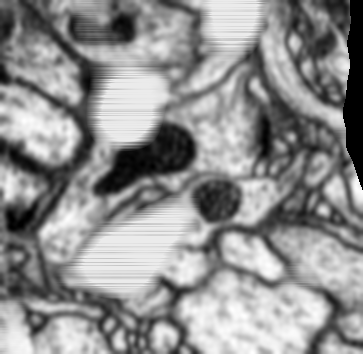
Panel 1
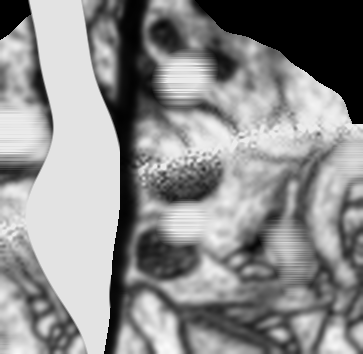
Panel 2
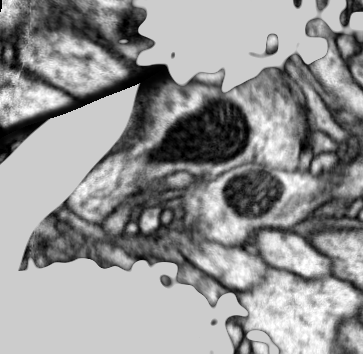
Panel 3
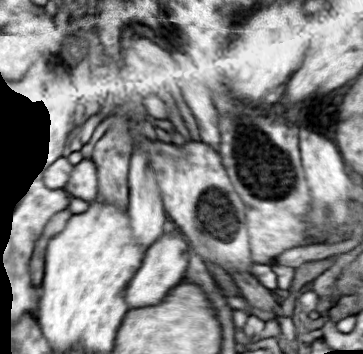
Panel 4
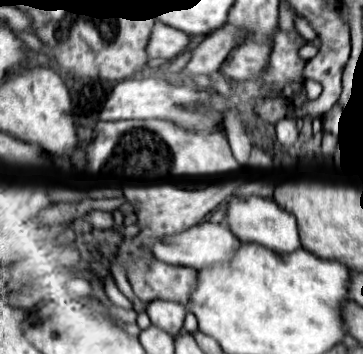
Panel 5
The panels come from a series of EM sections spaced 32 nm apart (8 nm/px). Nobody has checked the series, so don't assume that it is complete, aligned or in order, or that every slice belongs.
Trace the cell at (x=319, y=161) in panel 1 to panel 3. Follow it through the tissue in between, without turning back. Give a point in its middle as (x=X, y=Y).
(x=357, y=178)

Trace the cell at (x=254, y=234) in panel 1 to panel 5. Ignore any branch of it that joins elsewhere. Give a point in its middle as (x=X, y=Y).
(x=250, y=219)

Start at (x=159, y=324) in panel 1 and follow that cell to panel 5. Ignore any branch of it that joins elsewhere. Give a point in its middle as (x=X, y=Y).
(x=170, y=316)

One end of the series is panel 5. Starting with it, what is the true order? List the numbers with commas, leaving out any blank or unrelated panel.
5, 4, 3, 2, 1

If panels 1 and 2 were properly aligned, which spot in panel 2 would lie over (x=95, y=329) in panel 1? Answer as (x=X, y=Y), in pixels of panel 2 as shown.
(x=23, y=298)

